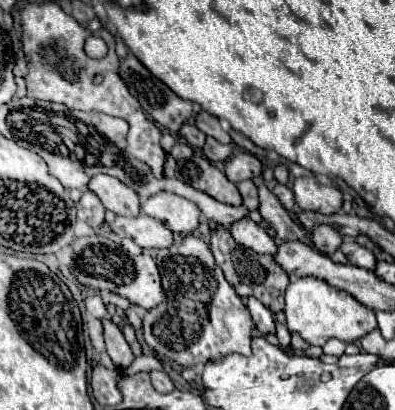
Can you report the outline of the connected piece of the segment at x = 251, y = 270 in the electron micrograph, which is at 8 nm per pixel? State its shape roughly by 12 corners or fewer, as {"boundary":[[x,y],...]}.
{"boundary":[[211,231],[215,263],[239,297],[283,311],[289,275],[273,255]]}

